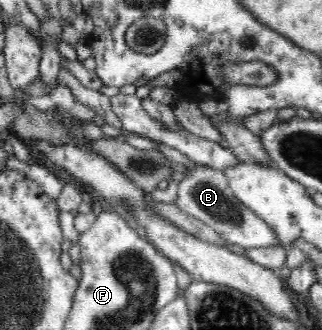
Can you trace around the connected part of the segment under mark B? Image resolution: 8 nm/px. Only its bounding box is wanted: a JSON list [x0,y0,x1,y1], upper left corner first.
[175,163,281,249]

